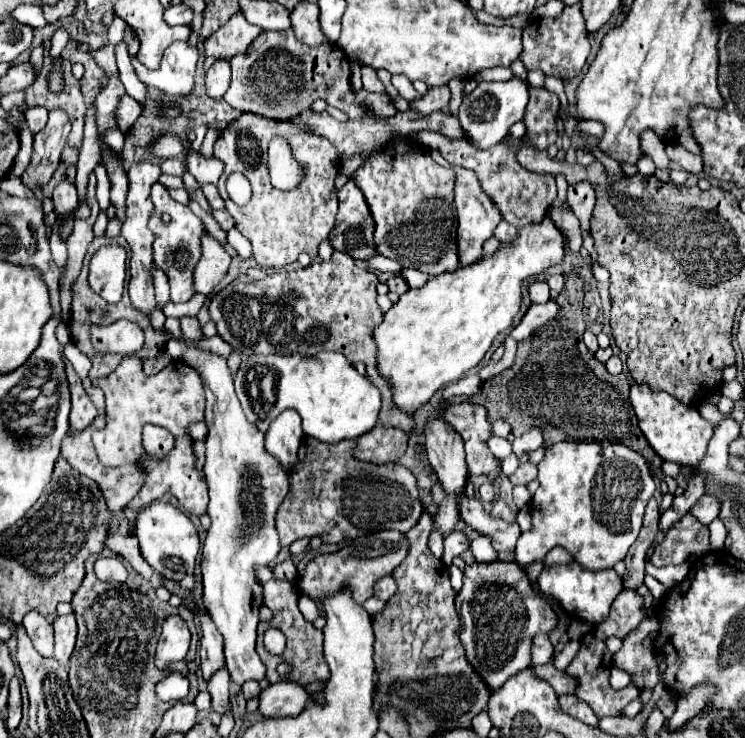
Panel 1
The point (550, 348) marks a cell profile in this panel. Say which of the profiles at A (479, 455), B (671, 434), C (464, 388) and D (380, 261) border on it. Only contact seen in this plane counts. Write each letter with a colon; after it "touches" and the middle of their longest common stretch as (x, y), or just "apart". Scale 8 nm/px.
A: touches (482, 406)
B: touches (640, 429)
C: touches (477, 392)
D: apart

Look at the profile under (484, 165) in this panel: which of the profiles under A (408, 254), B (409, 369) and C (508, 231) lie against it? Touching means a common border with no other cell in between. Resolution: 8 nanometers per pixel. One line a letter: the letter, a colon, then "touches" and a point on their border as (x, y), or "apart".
A: touches (423, 145)
B: touches (533, 222)
C: touches (510, 223)

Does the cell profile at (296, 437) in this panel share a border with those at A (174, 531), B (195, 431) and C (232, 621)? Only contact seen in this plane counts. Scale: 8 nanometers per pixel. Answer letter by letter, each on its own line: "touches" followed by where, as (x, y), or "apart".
A: apart
B: apart
C: touches (273, 456)

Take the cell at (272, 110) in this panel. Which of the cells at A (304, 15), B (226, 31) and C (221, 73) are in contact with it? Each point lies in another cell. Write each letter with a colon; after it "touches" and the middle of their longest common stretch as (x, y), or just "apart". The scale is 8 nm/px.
A: touches (303, 41)
B: touches (247, 47)
C: touches (230, 79)

